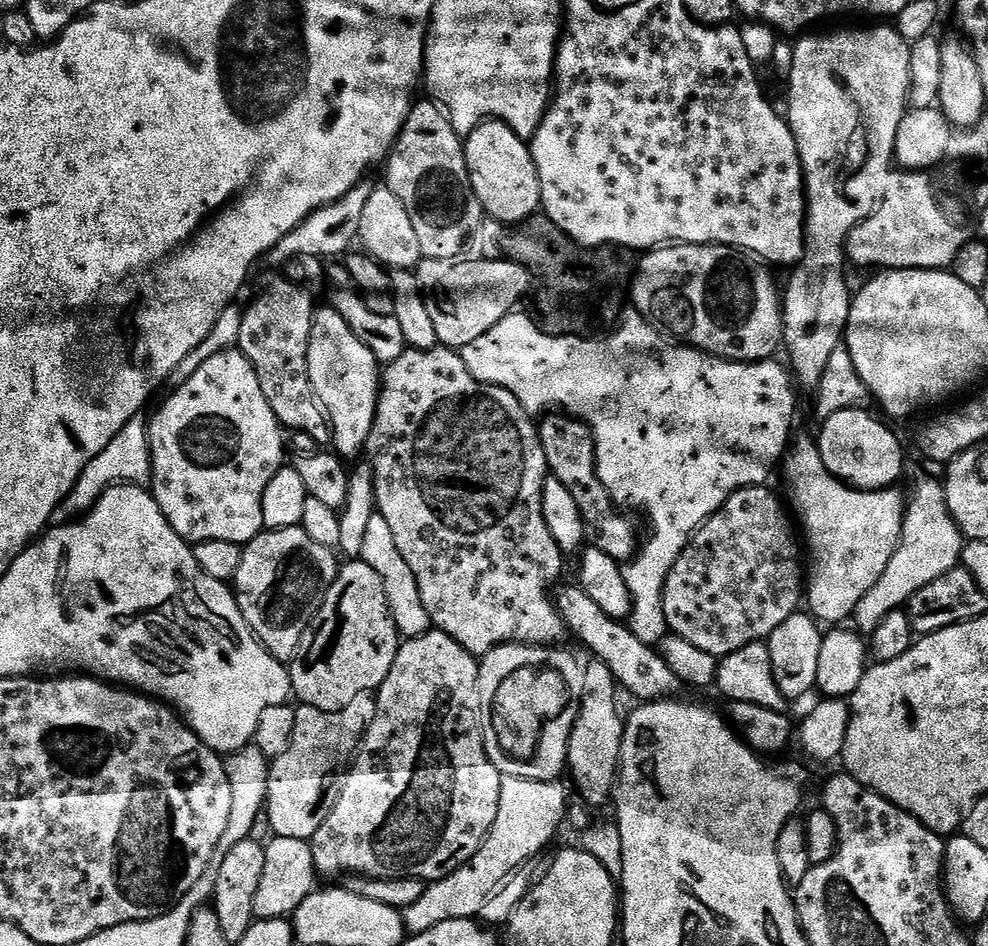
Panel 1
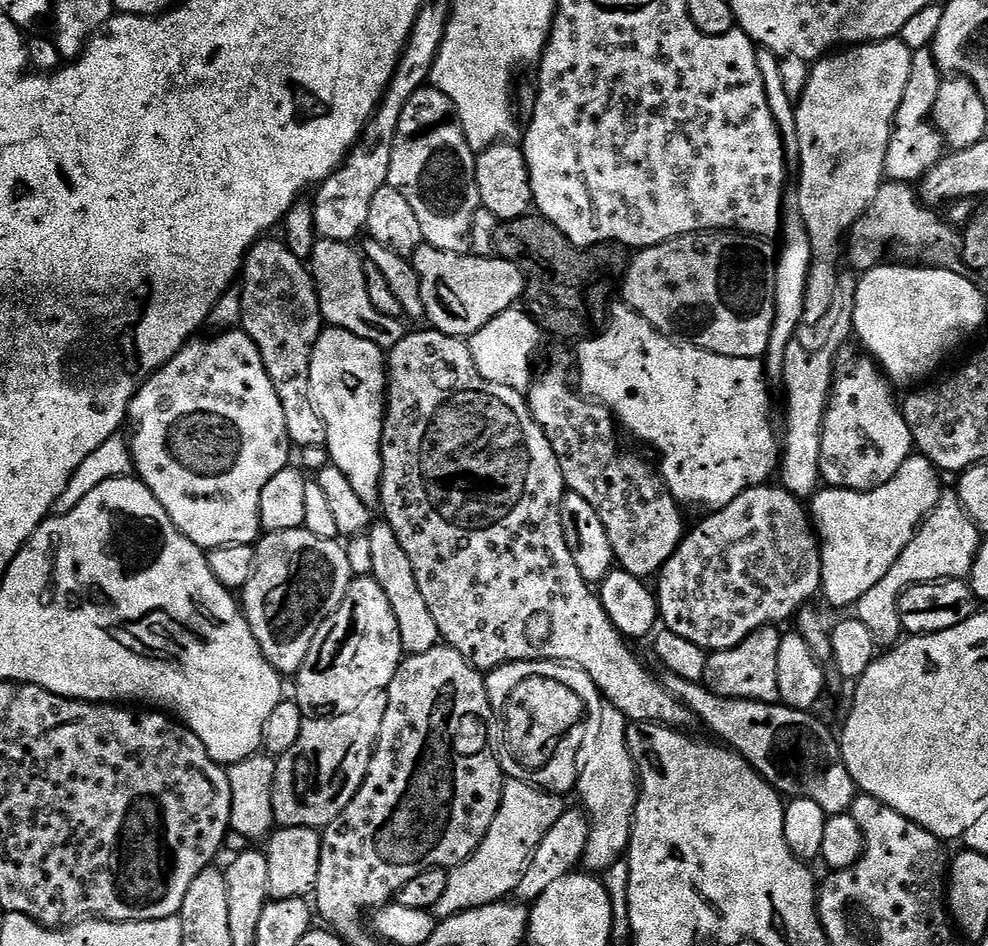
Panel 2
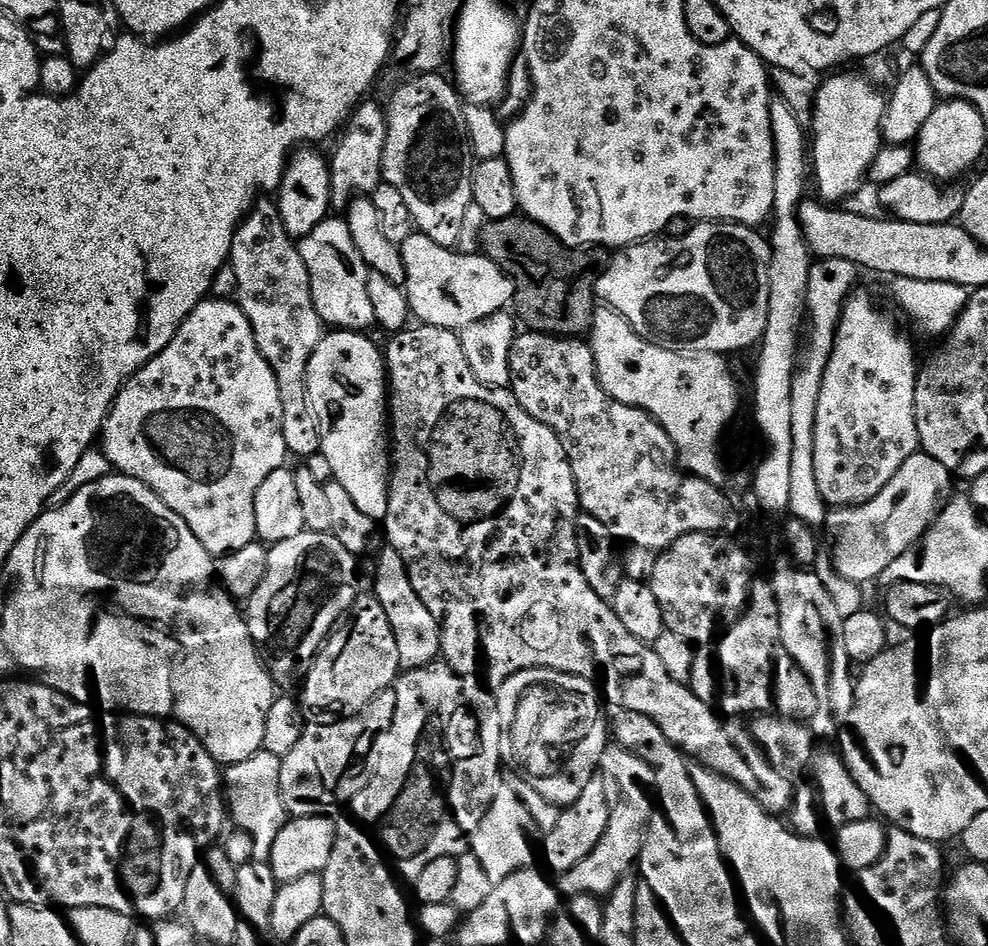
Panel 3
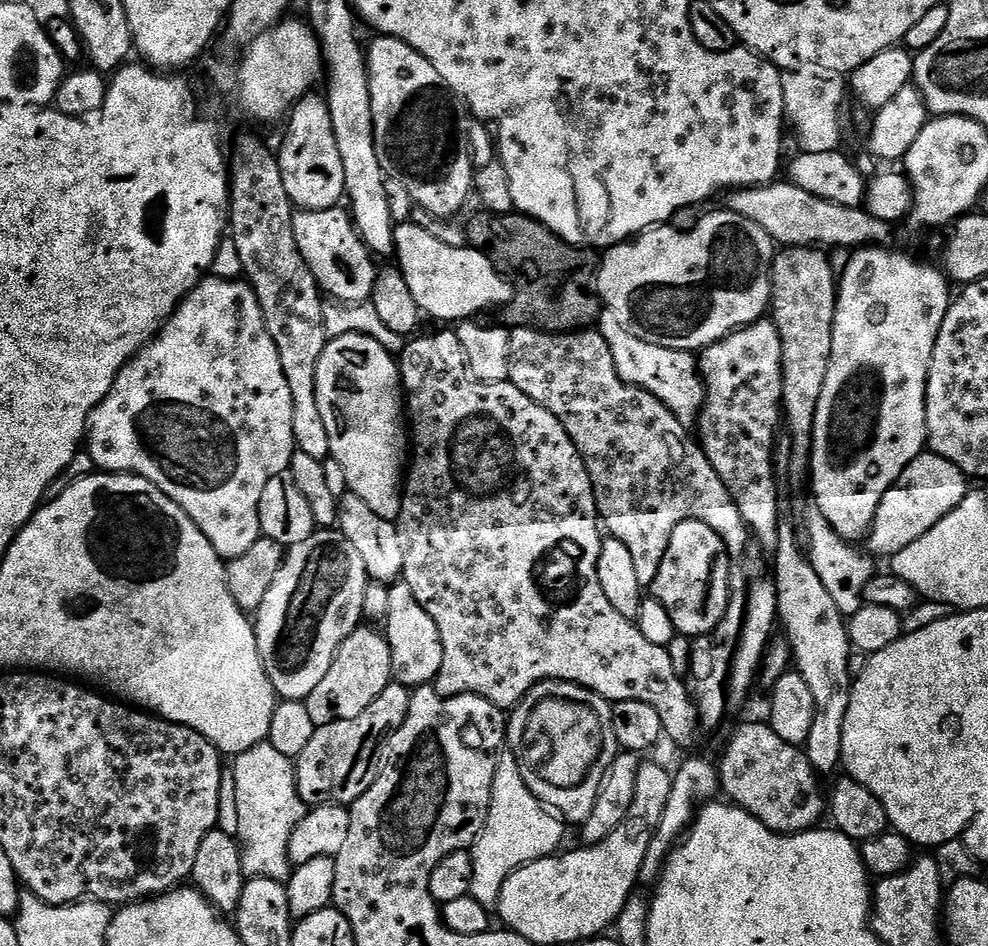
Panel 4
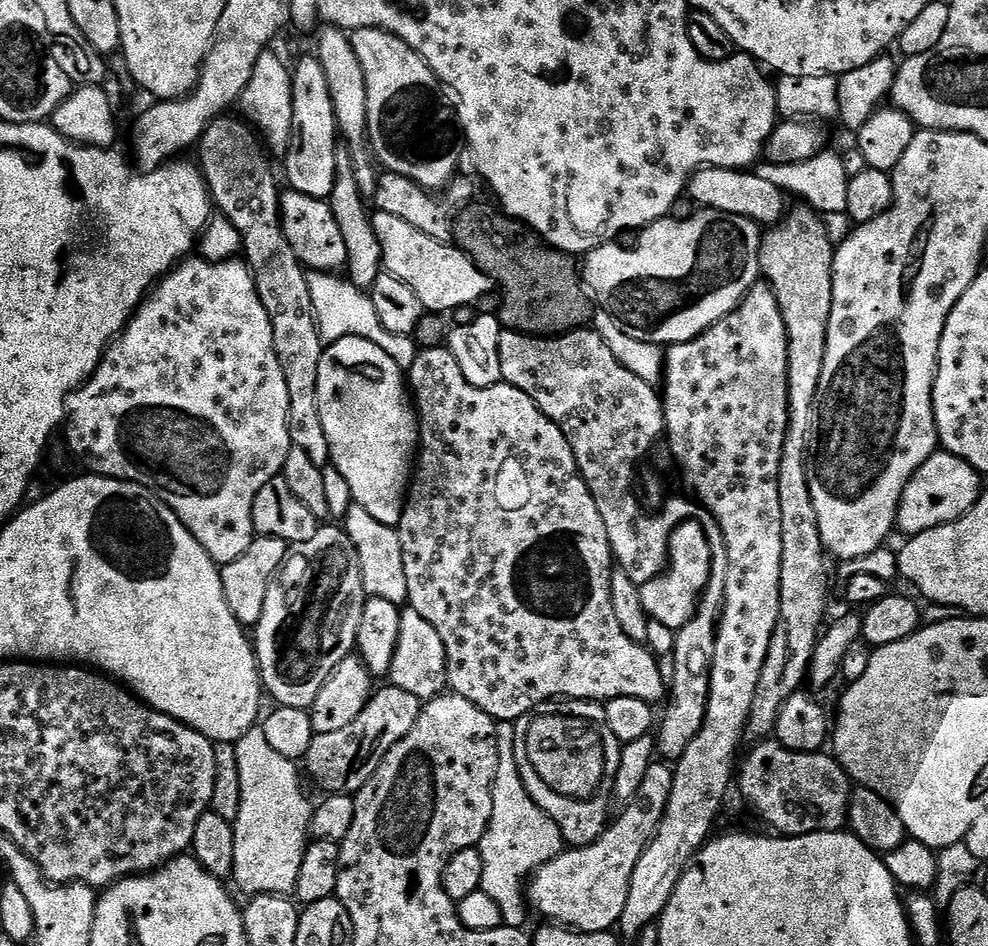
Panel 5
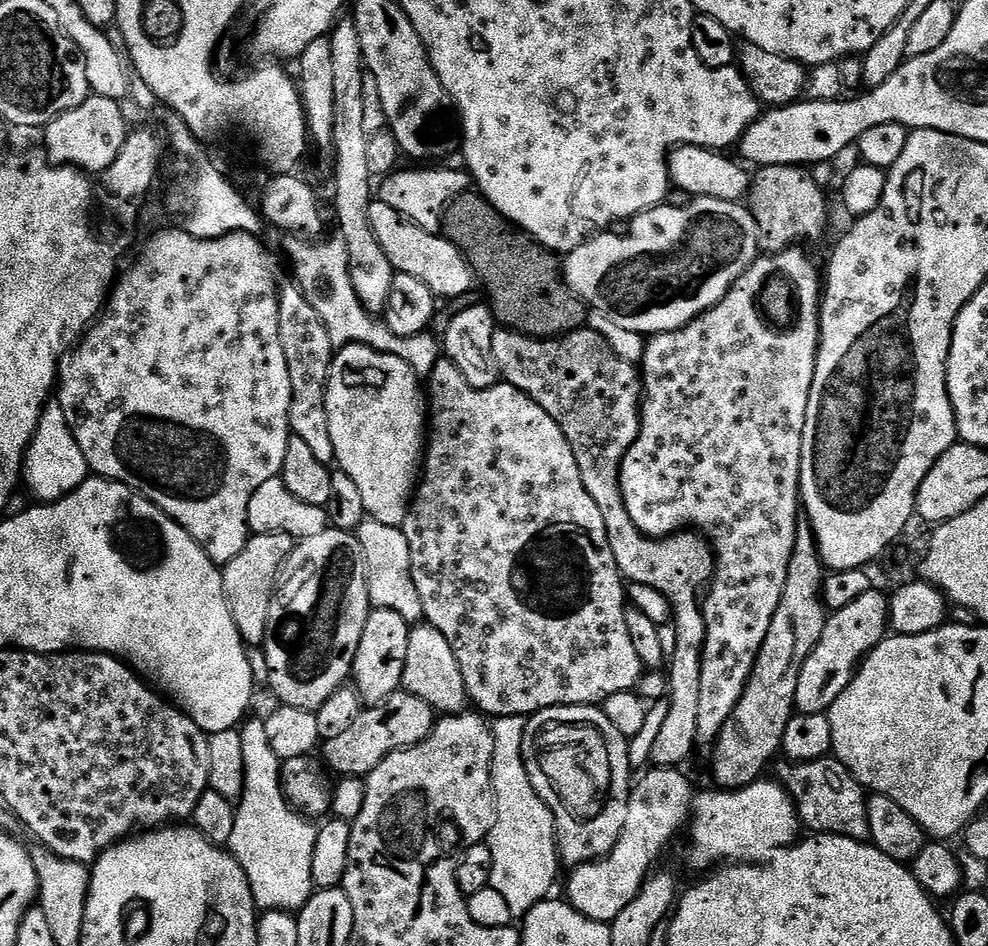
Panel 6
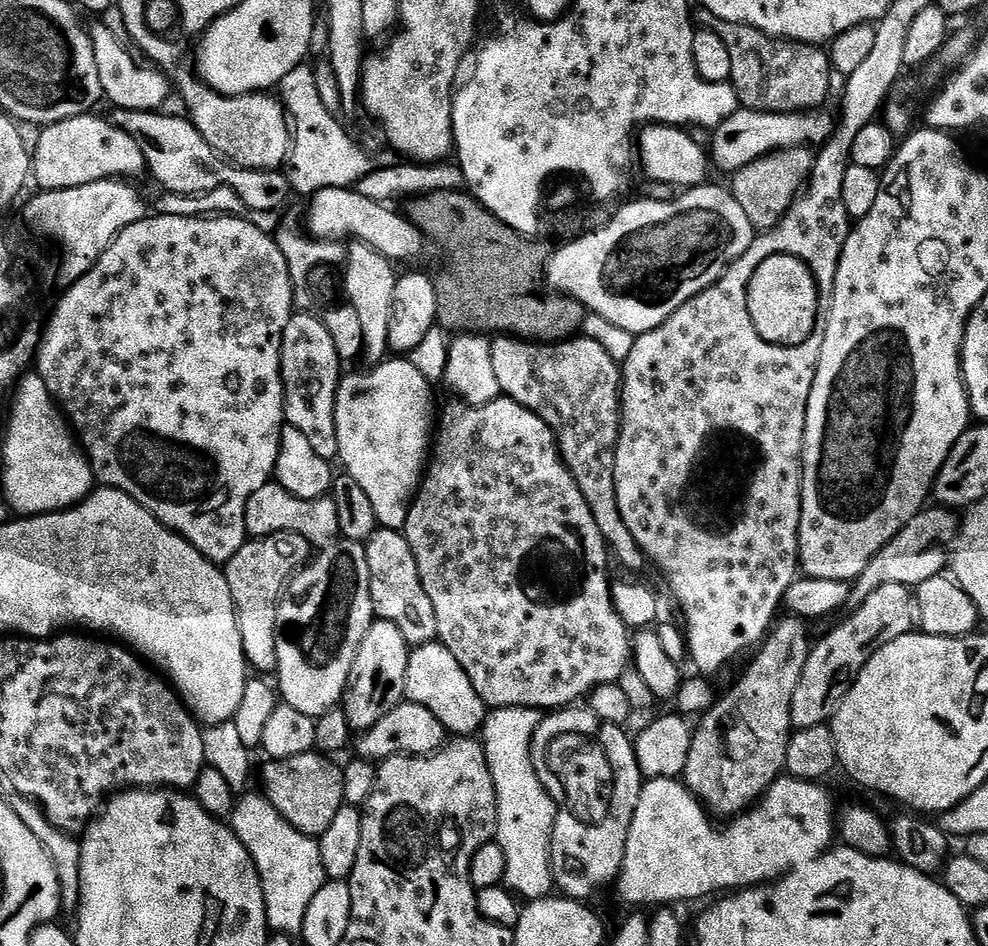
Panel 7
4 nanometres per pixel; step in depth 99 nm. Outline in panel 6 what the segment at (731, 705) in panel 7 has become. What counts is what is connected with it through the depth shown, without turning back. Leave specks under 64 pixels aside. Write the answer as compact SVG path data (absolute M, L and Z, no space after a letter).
M806 518L797 519L794 550L790 554L790 567L786 570L786 586L782 586L782 598L778 602L778 610L774 610L774 622L766 633L766 642L762 642L762 650L754 662L754 670L746 682L746 690L742 698L738 698L738 706L734 706L734 714L726 718L726 726L718 734L712 752L712 776L719 787L724 790L745 788L765 775L764 767L781 751L780 740L786 734L786 726L792 721L796 712L796 695L798 694L798 674L802 674L802 666L806 658L818 646L818 638L822 638L826 609L822 599L826 569L820 561L820 551L816 545L816 535L812 524Z

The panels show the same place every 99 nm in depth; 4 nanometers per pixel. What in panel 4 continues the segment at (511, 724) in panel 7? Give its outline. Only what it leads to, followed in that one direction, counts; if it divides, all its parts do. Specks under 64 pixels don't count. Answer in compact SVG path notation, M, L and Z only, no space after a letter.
M511 750L501 751L496 756L488 817L484 828L476 838L476 843L470 849L472 853L471 896L484 908L495 909L499 905L500 891L506 877L530 862L553 855L564 840L563 827L565 828L565 825L561 817L549 811L528 789L522 778L522 770L518 770L518 762Z

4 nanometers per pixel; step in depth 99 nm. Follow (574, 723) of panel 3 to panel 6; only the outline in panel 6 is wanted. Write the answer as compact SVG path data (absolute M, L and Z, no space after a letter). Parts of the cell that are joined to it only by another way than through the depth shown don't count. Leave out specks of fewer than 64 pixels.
M591 704L554 706L527 717L527 722L522 738L522 758L534 790L552 811L556 823L556 850L561 861L575 866L608 856L622 834L622 826L626 826L628 798L634 787L634 769L628 753L629 737L618 734L604 711Z

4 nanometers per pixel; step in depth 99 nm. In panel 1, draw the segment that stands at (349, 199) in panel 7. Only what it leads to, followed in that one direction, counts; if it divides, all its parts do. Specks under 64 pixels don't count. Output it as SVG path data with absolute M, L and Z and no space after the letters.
M507 258L498 260L475 259L461 259L459 262L422 259L419 267L415 269L420 289L424 291L428 302L430 318L434 322L434 330L438 330L440 344L445 348L459 350L470 346L470 342L482 338L482 334L486 334L486 330L498 326L498 322L502 322L502 318L509 315L519 305L516 303L523 298L528 284L530 288L529 274L520 264L514 264Z

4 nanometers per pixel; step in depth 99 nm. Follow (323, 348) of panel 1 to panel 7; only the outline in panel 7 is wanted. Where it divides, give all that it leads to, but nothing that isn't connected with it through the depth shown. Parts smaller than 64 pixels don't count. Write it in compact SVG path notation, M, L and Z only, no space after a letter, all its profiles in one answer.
M388 358L367 370L369 372L352 372L349 376L347 373L338 386L338 394L336 395L336 429L338 430L338 450L340 451L338 460L339 463L344 463L343 471L350 478L354 478L354 482L358 482L358 486L362 486L362 491L370 497L370 503L374 505L377 525L380 528L400 530L403 529L408 517L408 507L412 505L412 501L416 498L416 492L420 489L420 482L424 478L426 465L430 459L430 445L434 440L434 416L432 420L433 385L426 378L422 378L422 374L408 358Z

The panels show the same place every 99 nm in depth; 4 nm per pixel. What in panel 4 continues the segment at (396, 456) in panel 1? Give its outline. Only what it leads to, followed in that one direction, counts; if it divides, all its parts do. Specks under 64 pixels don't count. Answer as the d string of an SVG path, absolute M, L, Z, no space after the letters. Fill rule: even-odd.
M455 331L419 336L409 339L398 356L402 396L406 401L406 420L410 425L410 463L402 484L400 512L394 523L398 542L402 546L403 583L414 590L414 598L418 598L422 610L426 610L426 614L434 618L434 626L438 626L438 638L442 638L442 666L434 681L436 693L440 696L461 696L473 692L475 696L486 698L495 708L511 710L540 681L565 680L589 688L609 702L637 700L646 702L646 706L654 706L663 735L668 735L676 744L690 743L696 736L696 728L698 729L696 705L689 697L688 686L681 673L674 670L667 647L647 641L637 625L622 618L622 614L618 614L618 610L610 606L606 594L602 594L602 586L598 582L602 528L598 523L596 496L592 493L590 474L570 434L566 434L557 416L538 406L538 402L522 394L522 390L518 390L518 386L508 380L497 384L481 384L474 380L468 371L468 360L464 356L462 342ZM744 724L728 740L718 759L720 788L737 808L745 808L771 832L795 834L815 829L826 816L826 796L820 793L821 777L795 744L782 742L772 725Z

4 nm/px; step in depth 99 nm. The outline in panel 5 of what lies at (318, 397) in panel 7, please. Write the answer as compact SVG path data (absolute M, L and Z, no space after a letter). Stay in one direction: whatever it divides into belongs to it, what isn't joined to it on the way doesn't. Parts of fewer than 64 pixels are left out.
M225 114L213 120L211 126L202 134L198 145L198 167L204 174L213 205L218 209L219 215L228 219L241 236L243 259L256 277L258 298L262 298L262 306L266 306L266 314L270 314L270 322L274 326L274 350L278 354L282 374L286 378L286 390L290 394L288 429L292 447L304 451L310 457L310 462L314 462L314 466L325 469L329 467L332 455L330 442L326 442L326 430L322 430L322 414L318 414L318 362L326 345L320 336L316 315L310 302L308 272L301 264L298 254L294 254L284 233L284 221L280 219L282 188L276 185L276 176L272 173L273 161L261 137L243 119L231 120L230 117L231 115Z

